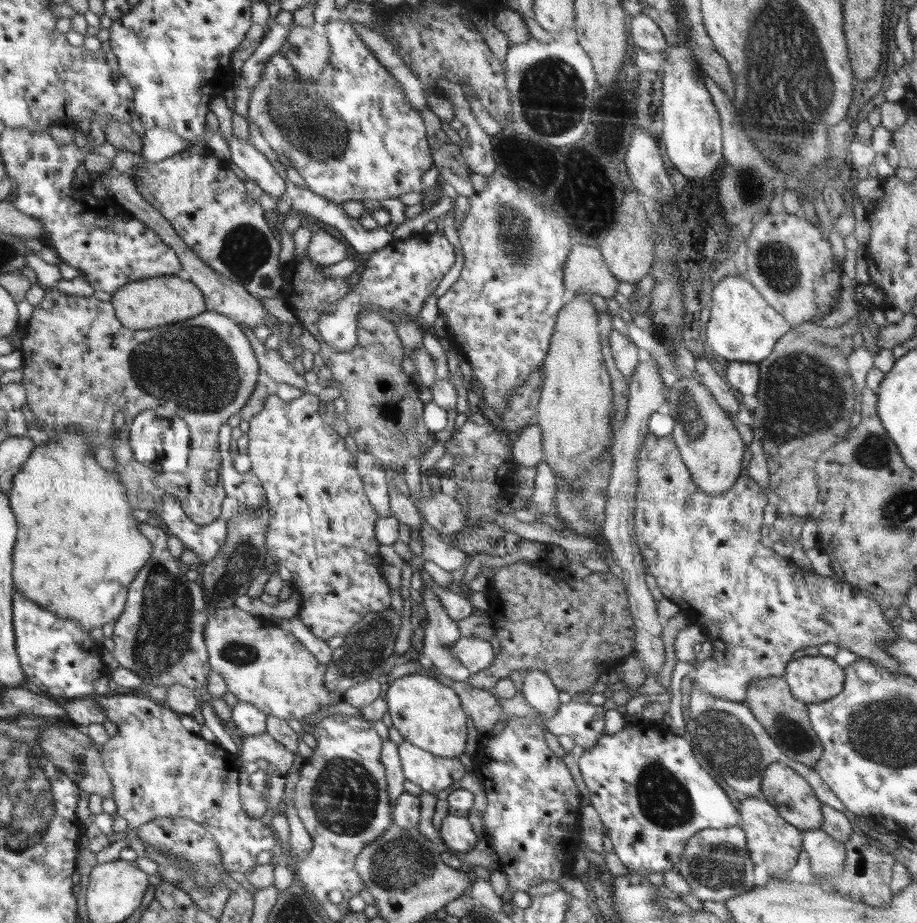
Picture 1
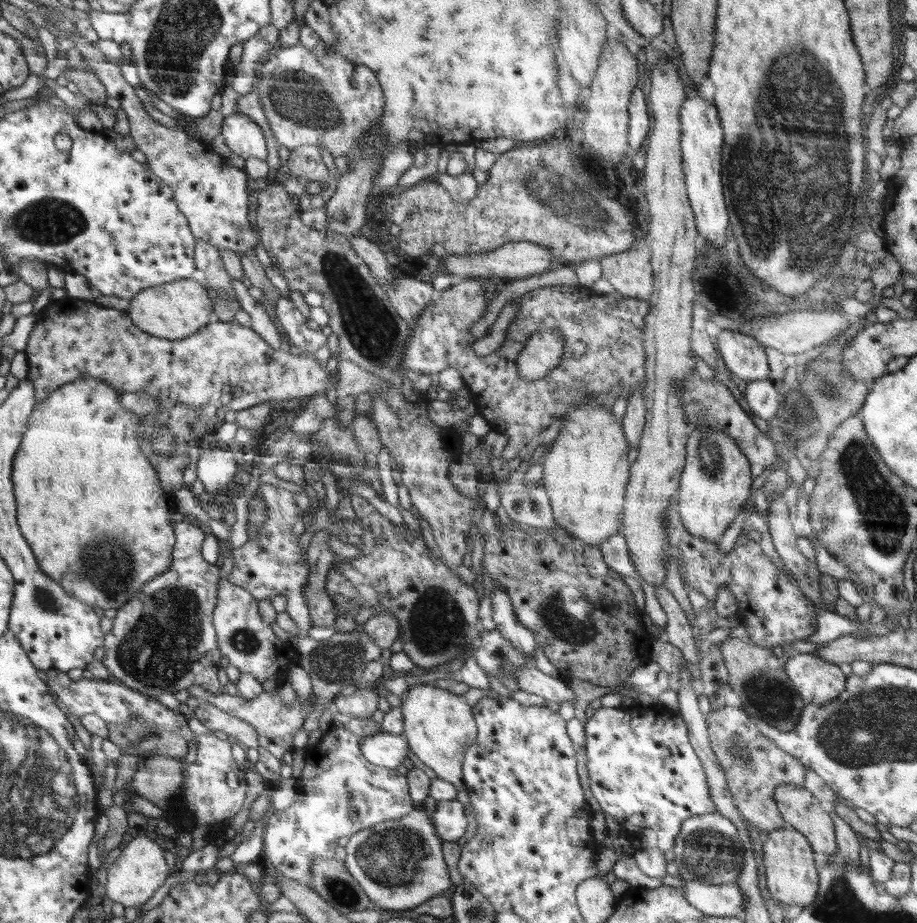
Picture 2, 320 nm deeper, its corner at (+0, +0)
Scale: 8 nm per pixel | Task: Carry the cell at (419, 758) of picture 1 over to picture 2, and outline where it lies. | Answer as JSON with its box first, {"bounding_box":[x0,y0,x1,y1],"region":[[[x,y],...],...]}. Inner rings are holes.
{"bounding_box":[363,732,409,770],"region":[[[380,732],[364,738],[363,754],[375,766],[396,770],[408,757],[409,744],[402,734]]]}

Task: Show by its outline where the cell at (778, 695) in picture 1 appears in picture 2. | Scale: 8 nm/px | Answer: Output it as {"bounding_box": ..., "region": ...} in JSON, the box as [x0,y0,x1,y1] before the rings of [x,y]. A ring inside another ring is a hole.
{"bounding_box":[719,637,806,732],"region":[[[728,637],[719,644],[725,667],[729,674],[731,690],[741,698],[742,708],[751,718],[760,718],[762,722],[778,728],[780,732],[790,732],[798,726],[802,709],[806,702],[796,690],[785,671],[786,658],[778,656],[778,666],[767,665],[773,650],[762,648],[747,639]]]}

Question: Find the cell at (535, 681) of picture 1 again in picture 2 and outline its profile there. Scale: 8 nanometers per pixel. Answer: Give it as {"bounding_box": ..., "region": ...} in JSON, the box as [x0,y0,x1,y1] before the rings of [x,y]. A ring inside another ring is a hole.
{"bounding_box":[489,587,537,659],"region":[[[496,587],[489,595],[492,620],[498,631],[515,649],[522,651],[527,659],[534,657],[537,647],[535,636],[518,619],[506,589]]]}

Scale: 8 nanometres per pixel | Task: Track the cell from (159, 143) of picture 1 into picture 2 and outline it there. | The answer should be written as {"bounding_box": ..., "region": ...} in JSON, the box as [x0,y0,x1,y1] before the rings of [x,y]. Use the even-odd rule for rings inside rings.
{"bounding_box":[222,114,267,161],"region":[[[231,114],[224,117],[222,136],[233,155],[242,158],[254,157],[265,161],[267,159],[267,144],[263,130],[245,114]]]}

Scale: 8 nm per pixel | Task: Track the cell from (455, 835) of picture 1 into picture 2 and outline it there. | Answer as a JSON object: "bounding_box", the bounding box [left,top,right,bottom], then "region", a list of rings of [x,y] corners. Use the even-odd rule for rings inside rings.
{"bounding_box":[431,800,467,842],"region":[[[457,800],[438,801],[431,820],[444,841],[456,842],[467,831],[465,807]]]}

